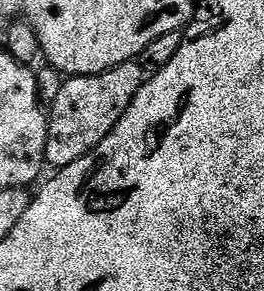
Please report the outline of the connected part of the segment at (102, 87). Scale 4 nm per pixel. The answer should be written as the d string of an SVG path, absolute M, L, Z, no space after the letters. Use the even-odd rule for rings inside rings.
M131 61L113 67L102 75L75 75L67 78L60 89L60 97L49 112L50 136L46 146L46 162L52 168L70 167L89 151L97 152L109 139L118 122L142 92L148 75L142 72L141 62Z

